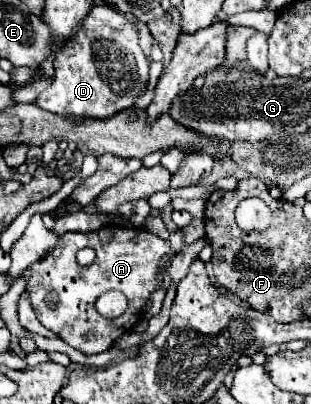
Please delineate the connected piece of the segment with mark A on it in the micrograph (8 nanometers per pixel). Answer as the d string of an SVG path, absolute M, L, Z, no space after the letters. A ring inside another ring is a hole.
M106 225L98 231L70 231L60 235L56 247L40 261L30 265L30 277L26 279L26 293L30 295L32 309L38 321L58 333L62 341L78 349L84 355L98 355L112 347L112 343L134 329L144 315L144 307L150 299L150 293L158 289L156 271L164 255L170 253L170 243L158 235L138 229L138 227L120 227ZM84 247L96 251L94 263L82 267L76 261L76 253ZM106 291L122 291L128 297L128 309L116 319L102 317L94 303Z

